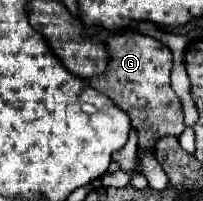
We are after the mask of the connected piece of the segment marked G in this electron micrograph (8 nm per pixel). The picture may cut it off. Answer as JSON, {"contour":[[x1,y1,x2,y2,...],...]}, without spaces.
{"contour":[[121,30,117,36,109,36,105,44,109,52,109,74,89,78,89,84,95,90,107,94,121,110,131,116,131,126,139,134,139,148,153,150,157,138,179,136,185,130,185,124,181,102,169,84,173,66,171,50,159,40,137,30]]}

